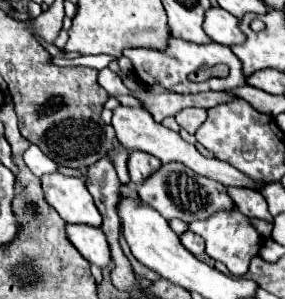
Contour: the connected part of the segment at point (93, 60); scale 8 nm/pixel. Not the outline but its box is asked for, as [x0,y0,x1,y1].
[52,55,116,71]

